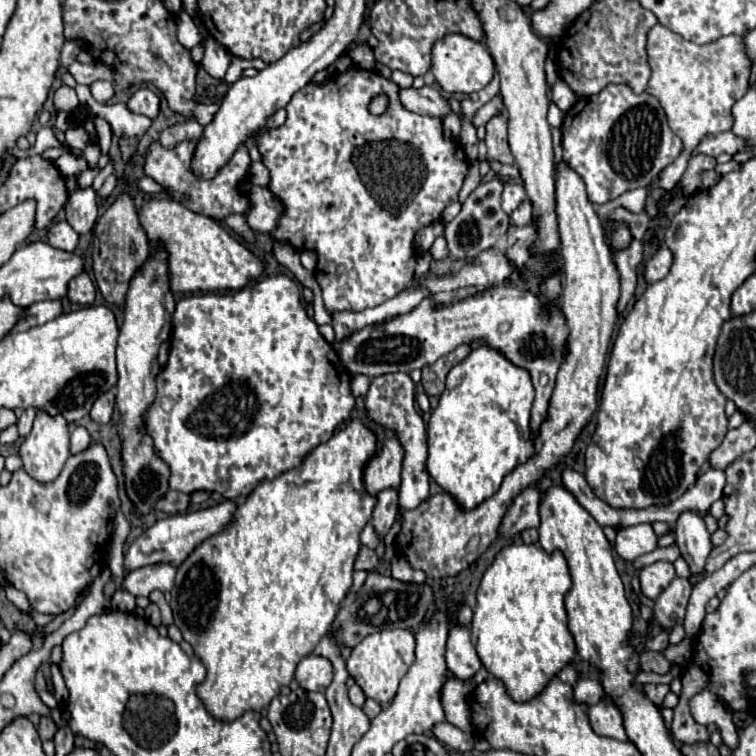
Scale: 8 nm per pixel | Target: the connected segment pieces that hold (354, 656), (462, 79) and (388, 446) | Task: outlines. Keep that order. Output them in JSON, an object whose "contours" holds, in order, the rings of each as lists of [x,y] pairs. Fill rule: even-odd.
{"contours":[[[[381,630],[375,634],[369,634],[365,640],[361,640],[347,660],[347,672],[349,676],[361,686],[367,698],[387,704],[397,694],[397,686],[401,678],[407,674],[409,666],[415,660],[415,638],[409,630]]],[[[447,34],[433,46],[433,64],[431,64],[431,74],[435,76],[437,84],[445,92],[459,92],[459,94],[477,94],[483,90],[495,72],[493,58],[487,50],[485,44],[475,42],[467,36],[461,34]]],[[[397,436],[385,438],[377,446],[375,458],[365,468],[365,486],[369,494],[377,494],[385,488],[397,488],[401,484],[401,464],[405,450]],[[381,452],[381,454],[379,454]]]]}

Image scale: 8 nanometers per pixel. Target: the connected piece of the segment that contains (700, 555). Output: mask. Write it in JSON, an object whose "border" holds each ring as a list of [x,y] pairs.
{"border":[[[683,512],[675,524],[675,542],[689,564],[691,576],[701,576],[705,572],[705,560],[711,552],[711,534],[707,532],[703,518],[695,512]]]}

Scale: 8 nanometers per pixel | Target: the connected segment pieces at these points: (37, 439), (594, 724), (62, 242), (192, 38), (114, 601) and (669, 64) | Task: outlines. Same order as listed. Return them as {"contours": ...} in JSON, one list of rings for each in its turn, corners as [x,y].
{"contours":[[[[39,412],[31,434],[21,442],[19,456],[23,460],[23,468],[25,468],[25,472],[29,472],[29,476],[33,476],[41,484],[53,482],[61,474],[61,468],[65,466],[65,462],[69,458],[69,428],[67,428],[65,418],[63,416],[51,418],[49,414]]],[[[603,698],[599,704],[589,708],[589,724],[593,728],[593,732],[597,732],[599,736],[609,736],[615,740],[623,740],[627,742],[627,732],[623,726],[623,716],[621,710],[615,704],[607,704],[609,700]]],[[[59,220],[49,228],[49,244],[53,248],[73,252],[77,248],[77,242],[79,242],[79,234],[69,226],[67,220]]],[[[181,8],[177,12],[177,36],[179,36],[179,42],[187,50],[191,50],[195,44],[199,44],[205,36],[205,30],[193,22],[193,18],[185,12],[185,8]]],[[[117,590],[111,598],[111,608],[131,612],[136,608],[136,598],[128,592]]],[[[655,24],[647,34],[647,56],[651,80],[647,94],[655,96],[667,114],[669,128],[683,140],[683,152],[653,182],[653,188],[675,188],[683,176],[693,148],[707,134],[731,130],[731,108],[747,92],[753,62],[747,56],[743,36],[723,36],[711,44],[695,44],[677,32]]]]}

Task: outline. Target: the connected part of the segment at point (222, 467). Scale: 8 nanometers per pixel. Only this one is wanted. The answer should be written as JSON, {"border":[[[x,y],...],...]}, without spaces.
{"border":[[[275,274],[275,276],[265,276],[263,280],[245,286],[241,290],[217,292],[217,294],[191,294],[177,302],[173,314],[169,360],[165,368],[157,374],[157,398],[153,406],[147,410],[147,432],[155,442],[157,454],[171,466],[171,480],[169,480],[171,490],[179,490],[185,494],[207,490],[207,492],[219,492],[227,500],[239,500],[249,496],[261,480],[271,480],[277,474],[299,466],[303,456],[313,446],[333,436],[339,424],[349,418],[353,406],[355,406],[355,396],[351,392],[351,374],[343,368],[337,350],[321,336],[315,320],[307,316],[307,310],[301,304],[301,294],[297,284],[285,274]]]}

